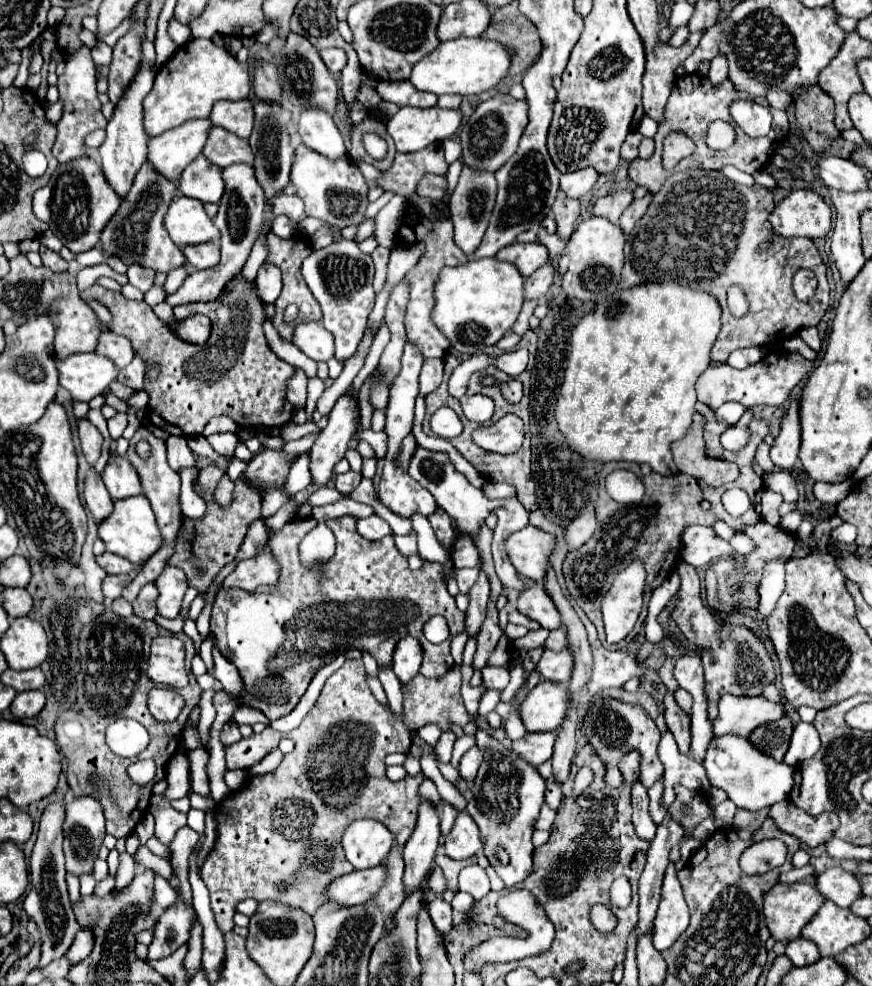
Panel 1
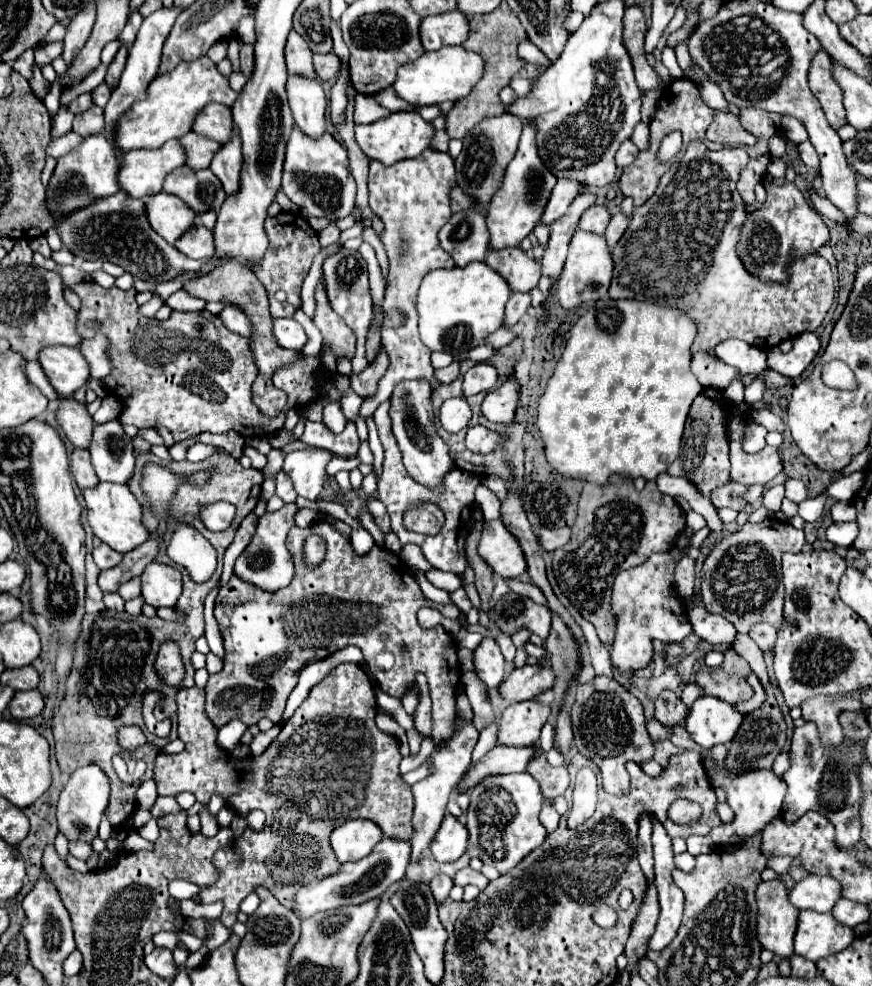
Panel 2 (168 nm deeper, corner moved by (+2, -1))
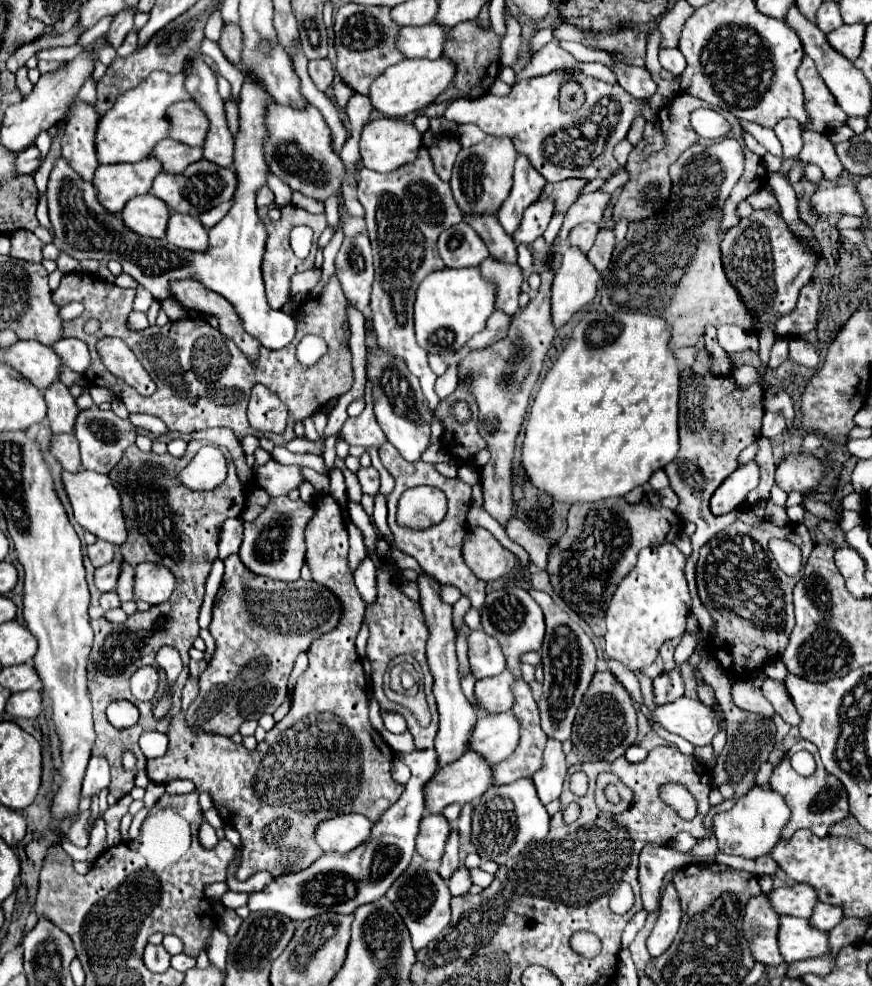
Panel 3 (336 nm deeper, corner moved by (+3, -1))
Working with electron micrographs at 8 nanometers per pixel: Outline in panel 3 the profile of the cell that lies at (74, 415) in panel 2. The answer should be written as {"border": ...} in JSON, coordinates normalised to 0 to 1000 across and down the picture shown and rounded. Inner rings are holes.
{"border":[[[64,386],[64,390],[60,390],[60,395],[50,397],[50,405],[55,411],[57,435],[64,441],[67,439],[83,439],[92,415],[89,415],[87,405],[83,403],[80,395],[71,386]]]}

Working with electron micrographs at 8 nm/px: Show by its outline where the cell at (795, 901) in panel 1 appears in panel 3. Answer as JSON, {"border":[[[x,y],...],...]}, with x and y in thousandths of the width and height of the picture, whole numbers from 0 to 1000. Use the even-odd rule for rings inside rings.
{"border":[[[872,906],[856,918],[853,928],[853,950],[858,950],[862,971],[878,979],[894,979],[899,971],[892,962],[892,940],[894,928],[883,918],[881,908]]]}

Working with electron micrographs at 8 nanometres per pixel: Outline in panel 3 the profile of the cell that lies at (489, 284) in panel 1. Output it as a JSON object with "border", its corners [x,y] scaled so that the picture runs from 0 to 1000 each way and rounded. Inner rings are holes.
{"border":[[[548,271],[539,273],[507,273],[495,275],[479,291],[477,295],[477,307],[475,307],[475,334],[479,348],[491,358],[523,358],[528,356],[546,338],[550,338],[557,332],[560,322],[569,315],[569,289],[553,281]]]}

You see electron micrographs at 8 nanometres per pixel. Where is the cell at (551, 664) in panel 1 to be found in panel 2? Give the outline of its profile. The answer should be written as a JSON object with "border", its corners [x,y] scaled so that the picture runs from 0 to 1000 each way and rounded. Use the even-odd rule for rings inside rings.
{"border":[[[602,674],[595,678],[588,678],[579,691],[570,697],[572,707],[579,709],[581,713],[595,713],[616,707],[618,703],[625,703],[632,699],[636,691],[636,685],[632,676],[627,674],[620,678],[618,674]]]}

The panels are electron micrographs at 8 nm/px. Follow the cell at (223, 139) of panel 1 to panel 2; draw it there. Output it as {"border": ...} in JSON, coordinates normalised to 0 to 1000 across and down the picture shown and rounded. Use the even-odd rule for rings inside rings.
{"border":[[[221,133],[214,135],[212,139],[208,139],[205,143],[208,143],[208,147],[210,147],[210,151],[212,151],[212,157],[214,157],[212,167],[214,167],[217,171],[224,171],[224,173],[237,171],[240,165],[242,165],[242,161],[244,161],[244,157],[247,157],[249,151],[253,149],[253,145],[242,143],[242,141],[237,141],[237,139],[231,139],[231,137],[221,135]]]}

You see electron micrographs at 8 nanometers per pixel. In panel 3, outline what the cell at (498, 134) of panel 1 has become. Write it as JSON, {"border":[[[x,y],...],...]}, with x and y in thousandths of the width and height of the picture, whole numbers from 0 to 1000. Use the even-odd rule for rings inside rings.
{"border":[[[557,137],[555,143],[537,149],[537,151],[530,151],[523,159],[523,165],[518,171],[518,182],[516,182],[518,196],[521,196],[525,210],[532,216],[569,218],[578,200],[583,200],[583,196],[587,192],[589,163],[592,163],[592,151],[589,151],[587,141],[583,141],[583,139]]]}

